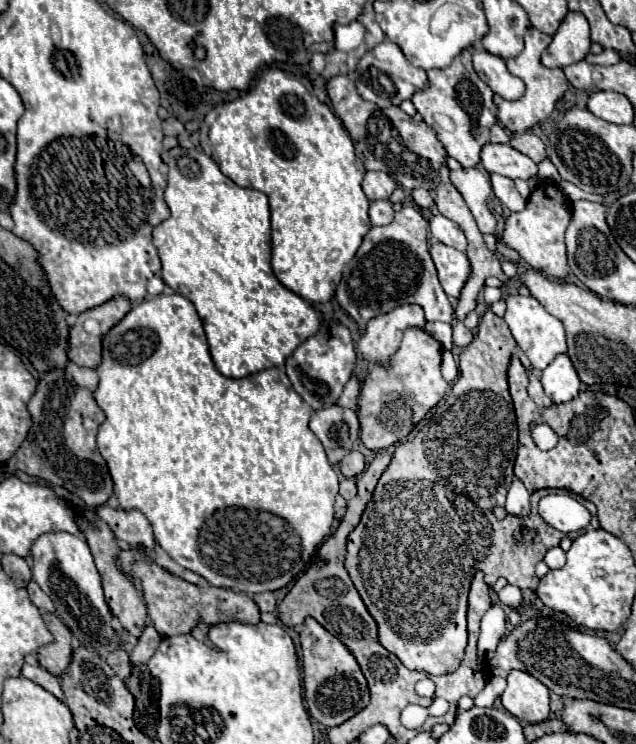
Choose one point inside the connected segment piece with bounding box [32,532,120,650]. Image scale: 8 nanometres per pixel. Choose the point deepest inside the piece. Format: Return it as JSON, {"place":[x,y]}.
{"place":[64,568]}

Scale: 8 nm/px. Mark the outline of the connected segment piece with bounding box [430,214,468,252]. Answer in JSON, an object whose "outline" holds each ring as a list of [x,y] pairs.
{"outline":[[[434,214],[430,218],[430,232],[442,244],[452,246],[452,248],[456,248],[460,252],[466,252],[466,248],[468,248],[468,240],[464,238],[464,232],[460,230],[460,226],[456,226],[456,222],[444,218],[442,214]]]}

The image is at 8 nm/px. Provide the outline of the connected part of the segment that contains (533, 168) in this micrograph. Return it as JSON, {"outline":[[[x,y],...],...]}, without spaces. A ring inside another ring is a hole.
{"outline":[[[484,144],[482,164],[488,172],[496,172],[508,178],[530,180],[538,176],[538,166],[528,156],[514,150],[510,144]]]}

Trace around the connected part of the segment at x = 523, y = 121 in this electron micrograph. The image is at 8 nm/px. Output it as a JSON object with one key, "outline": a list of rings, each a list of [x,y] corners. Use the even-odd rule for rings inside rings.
{"outline":[[[528,28],[526,34],[524,34],[524,50],[516,56],[516,58],[508,58],[506,64],[508,64],[508,72],[512,76],[518,76],[524,84],[526,84],[526,90],[524,90],[524,96],[518,98],[516,102],[508,102],[504,98],[500,98],[498,94],[494,96],[494,104],[498,108],[498,122],[508,128],[510,132],[526,132],[530,128],[534,128],[536,124],[542,124],[556,108],[556,102],[566,94],[566,90],[570,88],[570,82],[566,80],[562,68],[546,68],[542,62],[540,62],[540,56],[542,52],[548,48],[550,44],[550,36],[542,34],[540,30],[536,28]]]}

